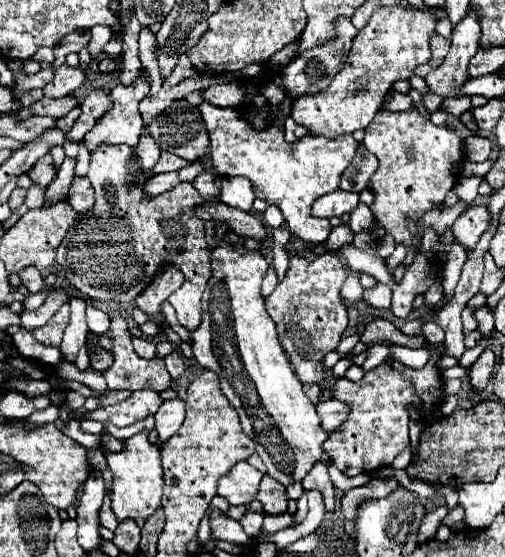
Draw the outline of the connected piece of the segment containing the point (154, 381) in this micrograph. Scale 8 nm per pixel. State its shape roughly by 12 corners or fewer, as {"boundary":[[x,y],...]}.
{"boundary":[[119,310],[105,332],[115,362],[101,372],[111,390],[169,388],[165,362],[139,358]]}

